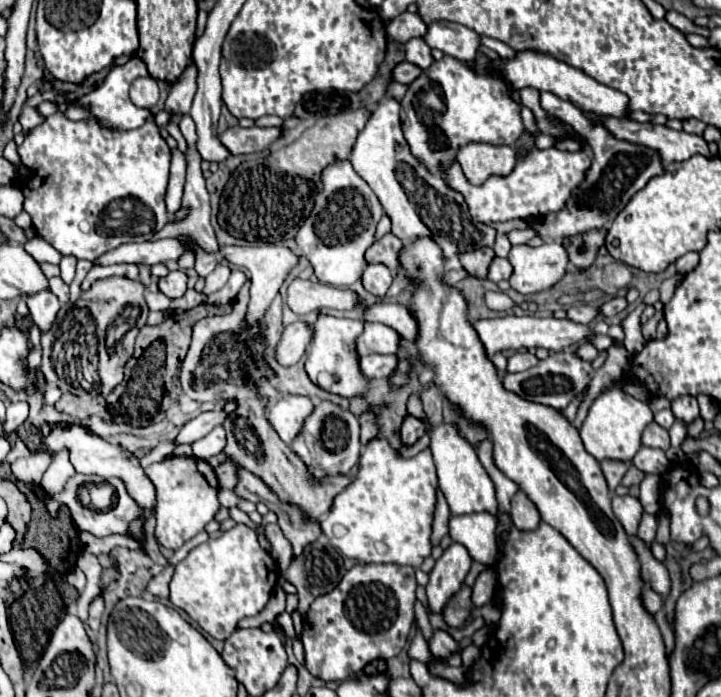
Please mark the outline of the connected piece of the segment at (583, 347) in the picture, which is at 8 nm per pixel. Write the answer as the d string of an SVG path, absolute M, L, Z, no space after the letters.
M582 342L580 346L578 346L578 350L576 350L576 354L580 356L580 358L584 358L584 360L596 360L598 356L600 356L600 350L596 350L590 342Z

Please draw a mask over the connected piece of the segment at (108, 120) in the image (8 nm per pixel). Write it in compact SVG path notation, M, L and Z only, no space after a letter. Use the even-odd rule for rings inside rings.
M130 58L128 64L120 66L120 68L114 68L104 84L100 88L96 88L94 92L86 94L78 104L90 104L92 106L92 116L96 116L104 126L108 128L118 128L118 130L134 130L134 128L140 128L148 118L150 118L150 110L146 108L136 108L128 96L128 90L130 90L130 84L132 80L140 78L140 76L148 76L146 72L146 64L140 60L140 58Z

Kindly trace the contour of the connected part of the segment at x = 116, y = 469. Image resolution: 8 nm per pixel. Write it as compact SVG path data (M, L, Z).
M56 424L54 430L52 430L48 436L44 436L42 442L44 442L44 444L48 446L48 450L52 450L52 452L60 452L62 448L70 448L70 462L72 462L72 466L76 468L76 472L96 474L96 476L100 476L100 478L112 478L112 476L116 476L116 478L120 478L120 480L124 482L126 492L128 492L128 494L134 498L134 502L142 508L142 516L140 516L138 520L134 520L134 524L130 524L128 536L134 538L134 540L138 540L140 546L142 546L142 550L146 552L146 548L144 548L144 538L146 538L146 534L144 534L144 524L146 524L148 516L152 516L152 512L154 512L154 508L156 508L156 492L154 492L154 484L150 484L150 478L144 474L144 470L142 470L142 466L140 466L140 460L138 460L130 450L126 450L126 448L122 448L122 446L118 446L118 444L110 444L110 442L102 440L100 436L90 434L90 432L88 432L86 428L82 428L80 424Z

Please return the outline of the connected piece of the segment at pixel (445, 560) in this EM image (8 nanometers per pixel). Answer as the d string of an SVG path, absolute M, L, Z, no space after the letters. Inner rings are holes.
M452 542L436 560L436 566L430 572L430 582L426 586L428 604L432 612L442 612L446 600L450 600L454 592L458 592L470 564L472 558L468 550L458 542Z

